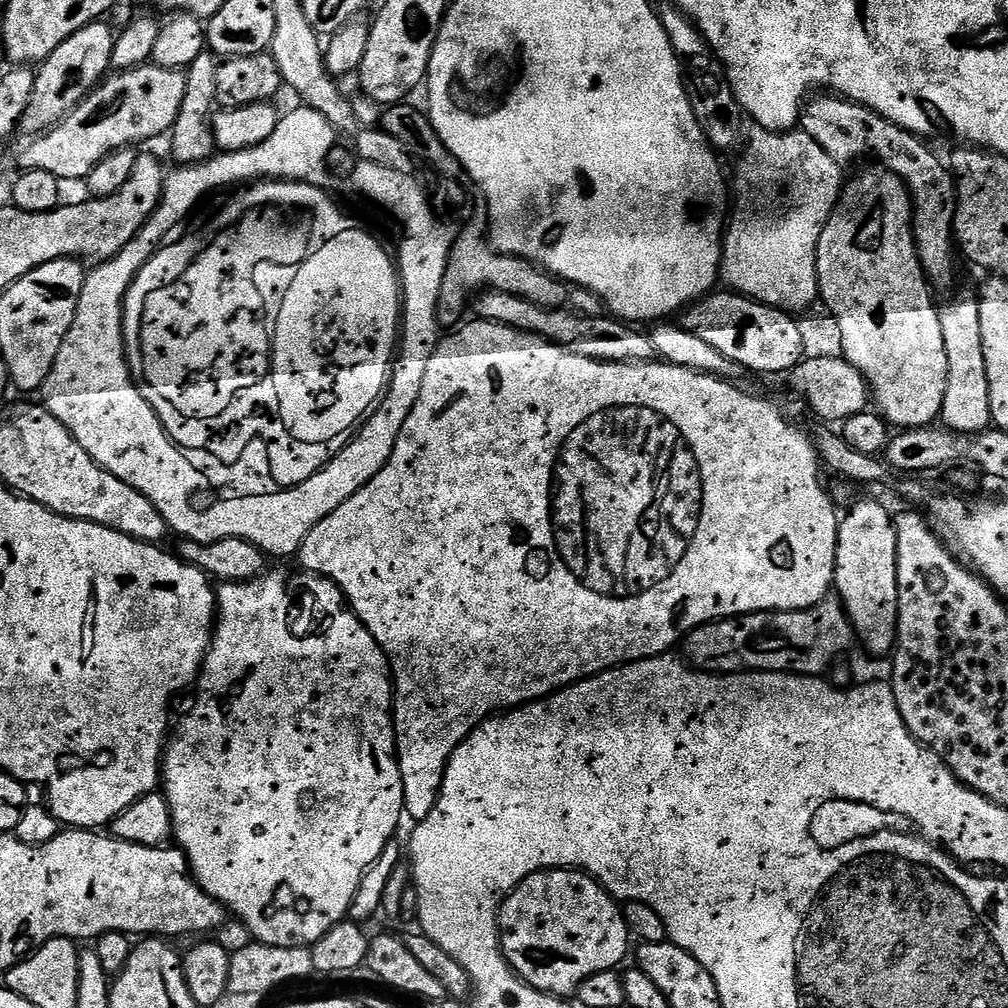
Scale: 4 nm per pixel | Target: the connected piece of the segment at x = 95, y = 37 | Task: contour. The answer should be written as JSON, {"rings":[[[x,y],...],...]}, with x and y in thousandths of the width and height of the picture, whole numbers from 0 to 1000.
{"rings":[[[105,23],[87,24],[77,30],[77,34],[69,34],[69,38],[65,38],[65,42],[62,42],[62,46],[58,46],[58,50],[39,64],[30,105],[26,105],[26,113],[22,113],[20,118],[21,132],[29,131],[29,136],[35,137],[52,130],[55,123],[86,99],[87,92],[108,74],[116,33],[113,28],[111,32],[110,26]]]}

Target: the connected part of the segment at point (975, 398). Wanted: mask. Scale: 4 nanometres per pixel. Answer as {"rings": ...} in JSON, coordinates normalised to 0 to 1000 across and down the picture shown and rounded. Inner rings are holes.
{"rings":[[[944,298],[933,306],[935,335],[938,339],[938,395],[935,399],[933,417],[942,428],[978,429],[984,421],[982,379],[978,375],[978,351],[974,347],[972,299]]]}

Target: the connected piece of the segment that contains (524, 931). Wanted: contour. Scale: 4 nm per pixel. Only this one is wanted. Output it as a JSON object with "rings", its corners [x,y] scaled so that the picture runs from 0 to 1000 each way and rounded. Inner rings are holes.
{"rings":[[[549,861],[526,867],[496,898],[496,939],[504,957],[527,980],[546,984],[549,988],[563,990],[589,966],[614,961],[623,944],[625,926],[616,898],[578,863]]]}

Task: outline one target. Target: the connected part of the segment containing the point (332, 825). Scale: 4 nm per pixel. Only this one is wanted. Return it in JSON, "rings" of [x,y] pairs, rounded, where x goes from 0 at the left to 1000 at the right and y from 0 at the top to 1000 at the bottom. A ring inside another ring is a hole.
{"rings":[[[267,566],[267,567],[266,567],[266,568],[265,568],[265,569],[259,569],[259,570],[257,570],[257,571],[255,571],[255,572],[254,572],[254,574],[253,574],[253,575],[236,575],[236,576],[233,576],[233,577],[222,577],[222,578],[219,578],[219,579],[218,579],[218,580],[217,580],[217,582],[215,582],[215,583],[214,583],[214,614],[213,614],[213,616],[212,616],[212,622],[211,622],[211,624],[210,624],[210,637],[209,637],[209,639],[207,639],[207,641],[206,641],[206,647],[205,647],[205,648],[204,648],[204,649],[203,649],[203,650],[202,650],[202,660],[200,660],[200,661],[199,661],[199,663],[198,663],[198,669],[197,669],[197,672],[196,672],[196,684],[197,684],[197,683],[198,683],[198,691],[196,691],[196,692],[195,692],[195,694],[194,694],[194,699],[192,699],[192,700],[191,700],[191,702],[190,702],[190,703],[188,703],[188,704],[188,704],[188,706],[187,706],[187,711],[185,711],[185,712],[184,712],[184,714],[183,714],[183,715],[181,715],[181,716],[180,716],[180,718],[179,718],[179,719],[177,719],[177,720],[176,720],[176,722],[175,722],[175,719],[174,719],[174,722],[173,722],[173,725],[172,725],[172,726],[171,726],[171,727],[170,727],[170,730],[169,730],[169,733],[168,733],[168,734],[167,734],[167,735],[166,735],[166,738],[165,738],[165,745],[164,745],[164,747],[163,747],[163,753],[162,753],[162,755],[161,755],[161,788],[162,788],[162,789],[163,789],[163,791],[164,791],[164,792],[165,792],[165,793],[166,793],[166,794],[167,794],[167,799],[168,799],[168,800],[169,800],[169,808],[170,808],[170,809],[171,809],[171,828],[172,828],[172,830],[173,830],[173,833],[174,833],[174,836],[175,836],[175,837],[176,837],[176,838],[177,838],[177,840],[178,840],[178,842],[179,842],[179,844],[180,844],[180,845],[182,845],[182,846],[183,846],[183,848],[184,848],[184,849],[186,849],[186,850],[187,850],[187,860],[188,860],[188,862],[188,862],[188,864],[189,864],[189,866],[190,866],[190,868],[191,868],[191,869],[193,869],[193,870],[194,870],[194,873],[195,873],[195,874],[196,874],[196,876],[197,876],[197,877],[198,877],[198,879],[199,879],[199,881],[201,881],[201,883],[202,883],[202,885],[203,885],[203,886],[204,886],[204,887],[208,887],[208,891],[212,891],[212,892],[213,892],[213,893],[214,893],[214,894],[216,894],[216,896],[218,896],[218,897],[220,897],[220,898],[222,898],[222,900],[223,900],[223,902],[225,902],[225,904],[226,904],[226,905],[227,905],[227,906],[229,906],[229,908],[230,908],[230,909],[231,909],[231,910],[233,910],[233,912],[235,912],[235,913],[239,913],[239,914],[241,914],[241,915],[242,915],[242,917],[243,917],[243,918],[244,918],[244,919],[246,919],[246,920],[247,920],[247,922],[248,922],[248,924],[250,924],[250,932],[251,932],[251,934],[254,934],[254,935],[257,935],[257,936],[259,936],[259,937],[267,937],[267,938],[268,938],[268,938],[276,938],[276,939],[277,939],[277,940],[305,940],[305,939],[307,939],[307,938],[309,938],[309,938],[311,938],[311,937],[314,937],[314,935],[315,935],[315,934],[316,934],[316,933],[318,933],[318,932],[319,932],[319,930],[320,930],[320,929],[322,929],[322,927],[323,927],[323,926],[324,926],[324,925],[325,925],[325,924],[326,924],[326,923],[327,923],[327,922],[329,922],[329,920],[330,920],[330,919],[332,919],[332,918],[333,918],[333,917],[336,917],[336,916],[338,916],[338,914],[340,914],[340,913],[341,913],[341,912],[342,912],[342,910],[344,910],[344,909],[345,909],[345,904],[346,904],[346,903],[347,903],[347,899],[348,899],[348,898],[349,898],[349,892],[350,892],[350,891],[351,891],[351,887],[352,887],[352,886],[353,886],[353,884],[354,884],[354,883],[355,883],[355,879],[356,879],[356,878],[357,878],[357,876],[358,876],[358,875],[359,875],[359,871],[360,871],[360,870],[361,870],[361,868],[362,868],[362,867],[363,867],[363,863],[367,863],[367,859],[371,859],[371,855],[375,855],[375,851],[376,851],[376,850],[377,850],[377,848],[378,848],[378,847],[379,847],[379,843],[383,843],[383,839],[384,839],[384,838],[385,838],[385,837],[387,837],[387,836],[390,836],[390,833],[391,833],[391,830],[392,830],[392,829],[389,829],[389,828],[391,828],[391,827],[392,827],[392,825],[393,825],[393,820],[395,820],[395,819],[396,819],[396,817],[397,817],[397,810],[398,810],[398,811],[400,811],[400,810],[401,810],[401,809],[402,809],[402,805],[401,805],[401,785],[400,785],[400,784],[399,784],[399,768],[398,768],[398,767],[397,767],[397,754],[396,754],[396,753],[395,753],[395,751],[393,751],[393,719],[392,719],[392,717],[391,717],[391,680],[390,680],[390,678],[389,678],[389,665],[388,665],[388,663],[386,663],[386,661],[385,661],[385,650],[383,650],[383,648],[381,648],[381,646],[379,646],[379,645],[378,645],[378,643],[377,643],[377,642],[376,642],[376,641],[375,641],[375,637],[374,637],[374,636],[373,636],[373,635],[372,635],[372,634],[371,634],[371,632],[369,632],[369,630],[368,630],[368,629],[367,629],[367,625],[363,625],[363,621],[362,621],[362,620],[361,620],[361,618],[360,618],[360,617],[358,617],[358,615],[356,615],[356,614],[355,614],[355,613],[354,613],[354,611],[353,611],[353,608],[352,608],[352,607],[350,607],[350,606],[349,606],[349,604],[348,604],[348,603],[346,603],[346,602],[345,602],[345,596],[344,596],[344,595],[342,595],[342,594],[341,594],[341,586],[340,586],[340,585],[339,585],[339,584],[337,584],[337,583],[336,583],[336,581],[334,581],[334,580],[333,580],[333,578],[331,578],[331,577],[330,577],[330,576],[329,576],[329,575],[325,575],[325,574],[324,574],[324,573],[323,573],[323,572],[321,572],[321,571],[314,571],[314,570],[313,570],[313,569],[306,569],[306,570],[303,570],[303,571],[302,571],[302,572],[301,572],[301,573],[302,573],[302,574],[303,574],[303,575],[302,575],[302,579],[303,579],[303,581],[304,581],[304,582],[306,582],[306,587],[307,587],[307,589],[308,589],[308,590],[310,590],[310,591],[313,591],[313,595],[314,595],[314,597],[315,597],[315,598],[317,598],[317,600],[315,600],[315,601],[314,601],[314,603],[313,603],[313,611],[314,611],[314,613],[315,613],[315,614],[317,614],[317,619],[318,619],[318,621],[319,621],[319,622],[321,622],[321,624],[319,624],[319,625],[318,625],[318,627],[317,627],[317,628],[315,628],[315,629],[314,629],[314,631],[302,631],[302,632],[298,632],[298,631],[293,631],[293,629],[292,629],[292,628],[290,628],[290,627],[289,627],[289,625],[288,625],[288,624],[286,624],[286,579],[285,579],[285,577],[284,577],[284,576],[282,576],[282,575],[281,575],[281,573],[280,573],[280,572],[278,572],[278,571],[277,571],[277,569],[276,569],[276,568],[274,568],[274,567],[270,567],[270,568],[268,568],[268,567],[269,567],[269,566]],[[277,881],[287,881],[287,883],[288,883],[288,884],[290,884],[290,885],[291,885],[291,887],[292,887],[292,888],[294,888],[294,889],[299,889],[299,891],[300,891],[300,892],[302,892],[302,893],[303,893],[303,895],[304,895],[304,896],[306,896],[306,901],[307,901],[307,903],[308,903],[308,904],[310,904],[310,905],[306,905],[306,906],[304,906],[304,907],[303,907],[303,909],[298,909],[298,910],[296,910],[296,911],[295,911],[295,913],[294,913],[294,914],[292,914],[292,915],[291,915],[291,917],[278,917],[278,913],[277,913],[277,911],[276,911],[276,910],[274,910],[274,909],[262,909],[262,904],[264,904],[264,903],[265,903],[265,901],[266,901],[266,900],[268,900],[268,899],[269,899],[269,897],[270,897],[270,892],[272,892],[272,891],[273,891],[273,889],[274,889],[274,884],[276,884],[276,883],[277,883]]]}

